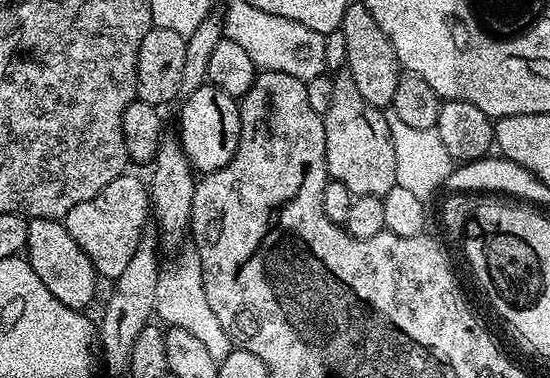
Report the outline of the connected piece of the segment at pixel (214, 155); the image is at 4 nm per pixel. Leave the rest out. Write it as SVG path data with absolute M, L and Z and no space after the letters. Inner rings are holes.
M205 84L198 87L193 94L187 95L179 106L178 135L181 148L191 162L193 171L207 172L225 166L234 156L240 139L240 108L237 99L231 98L214 85Z

